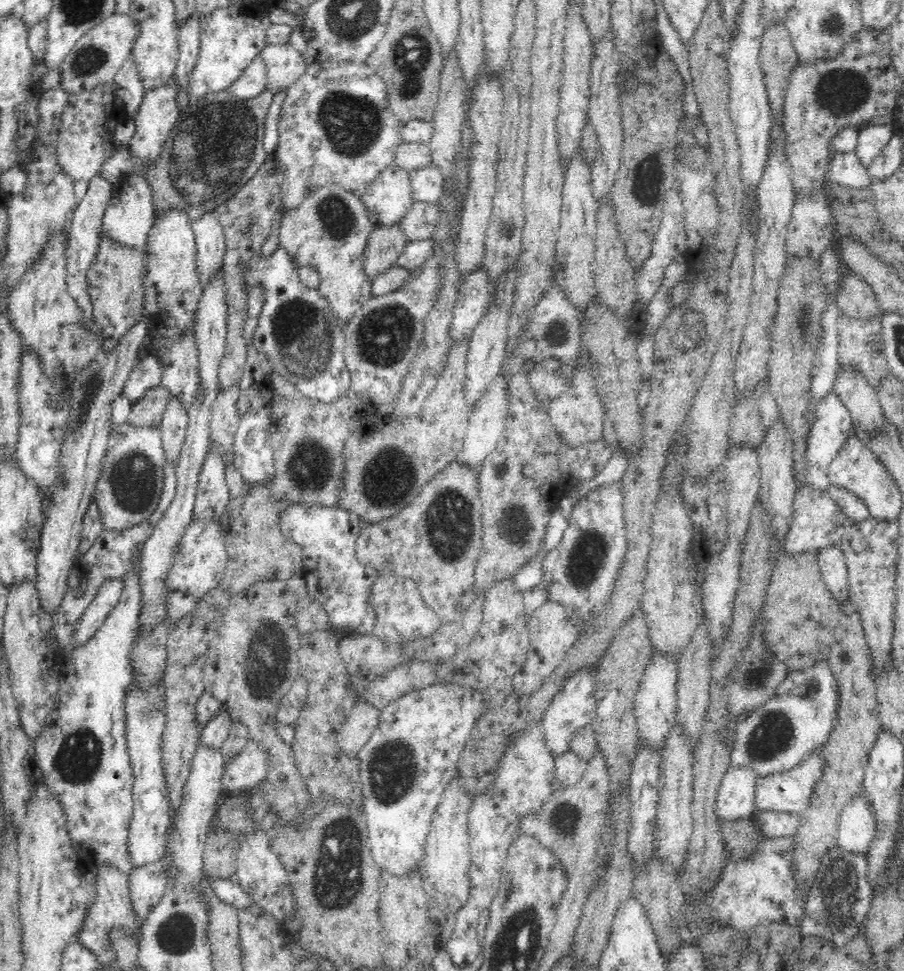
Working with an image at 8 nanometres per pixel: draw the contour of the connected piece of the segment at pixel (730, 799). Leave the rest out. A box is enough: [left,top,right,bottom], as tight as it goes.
[715,767,758,824]

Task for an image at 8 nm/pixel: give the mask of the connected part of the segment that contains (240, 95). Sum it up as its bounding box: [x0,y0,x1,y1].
[228,55,267,99]

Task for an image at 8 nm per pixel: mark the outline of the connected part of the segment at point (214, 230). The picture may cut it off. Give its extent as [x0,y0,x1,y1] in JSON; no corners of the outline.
[193,210,227,290]

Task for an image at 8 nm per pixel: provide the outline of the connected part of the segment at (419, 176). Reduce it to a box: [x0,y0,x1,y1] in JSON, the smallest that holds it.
[408,164,445,204]

